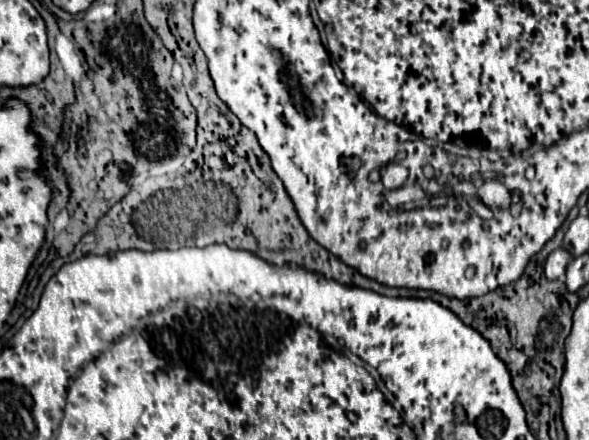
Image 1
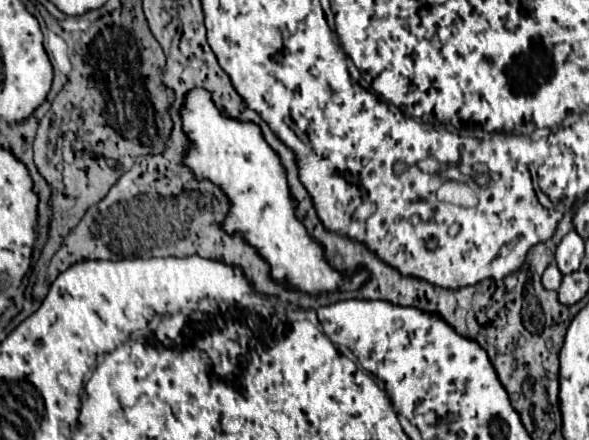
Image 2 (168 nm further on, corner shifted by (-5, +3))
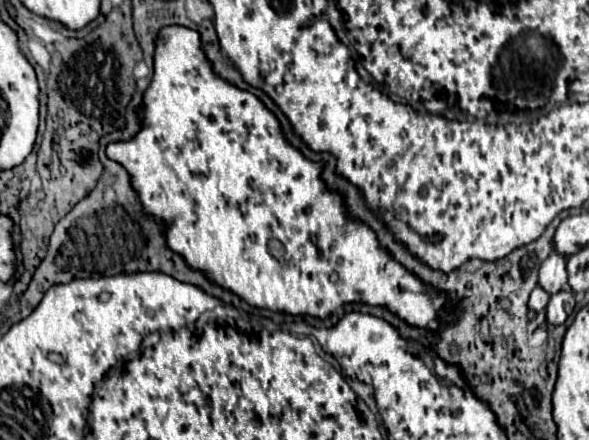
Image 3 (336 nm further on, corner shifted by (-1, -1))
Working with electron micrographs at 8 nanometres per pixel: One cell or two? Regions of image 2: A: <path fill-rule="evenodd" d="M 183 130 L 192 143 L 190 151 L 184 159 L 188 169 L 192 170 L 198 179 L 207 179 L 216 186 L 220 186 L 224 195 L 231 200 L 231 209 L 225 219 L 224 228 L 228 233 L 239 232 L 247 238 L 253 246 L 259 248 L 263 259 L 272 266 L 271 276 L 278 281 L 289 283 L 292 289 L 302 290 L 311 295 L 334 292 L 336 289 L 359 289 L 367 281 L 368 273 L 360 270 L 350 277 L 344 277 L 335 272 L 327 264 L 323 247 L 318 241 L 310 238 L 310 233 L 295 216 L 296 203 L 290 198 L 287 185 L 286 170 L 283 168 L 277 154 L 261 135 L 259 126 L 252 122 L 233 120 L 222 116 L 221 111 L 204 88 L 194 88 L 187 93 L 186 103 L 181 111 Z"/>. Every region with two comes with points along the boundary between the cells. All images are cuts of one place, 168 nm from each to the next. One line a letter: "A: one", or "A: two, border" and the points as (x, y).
A: one

